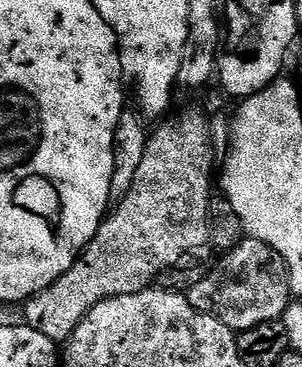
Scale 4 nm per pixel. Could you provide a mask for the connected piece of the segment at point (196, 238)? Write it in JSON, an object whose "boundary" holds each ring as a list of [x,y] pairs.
{"boundary":[[[184,111],[181,115],[174,115],[175,114],[165,118],[163,122],[157,126],[161,127],[158,128],[156,132],[153,130],[151,134],[149,134],[146,153],[142,157],[142,165],[138,165],[138,173],[134,173],[134,185],[131,191],[129,191],[127,197],[119,200],[119,202],[115,204],[114,210],[105,218],[104,222],[100,224],[98,233],[88,242],[87,247],[80,252],[80,258],[77,259],[76,264],[74,264],[65,275],[58,277],[58,281],[54,281],[51,287],[47,287],[45,291],[39,291],[36,296],[23,304],[22,310],[24,310],[25,317],[28,318],[25,319],[27,326],[33,327],[38,333],[42,333],[46,337],[50,337],[53,343],[57,345],[67,344],[74,333],[74,329],[78,329],[78,325],[88,316],[90,309],[94,309],[94,305],[98,305],[104,299],[113,299],[114,297],[122,297],[130,293],[149,290],[149,288],[155,284],[152,282],[154,282],[163,271],[168,271],[171,267],[178,266],[187,255],[192,255],[195,251],[202,250],[204,246],[206,248],[209,246],[208,210],[214,198],[214,192],[212,192],[212,155],[214,156],[212,125],[209,116],[204,116],[200,111]]]}

